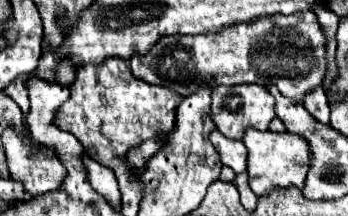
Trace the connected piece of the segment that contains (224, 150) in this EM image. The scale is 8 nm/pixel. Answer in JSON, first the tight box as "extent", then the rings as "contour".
{"extent":[211,131,247,173],"contour":[[[219,131],[211,133],[211,143],[215,145],[221,163],[231,167],[235,173],[243,173],[247,169],[247,149],[241,141],[223,137]]]}

